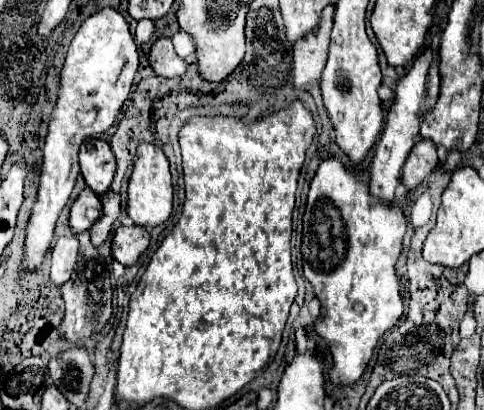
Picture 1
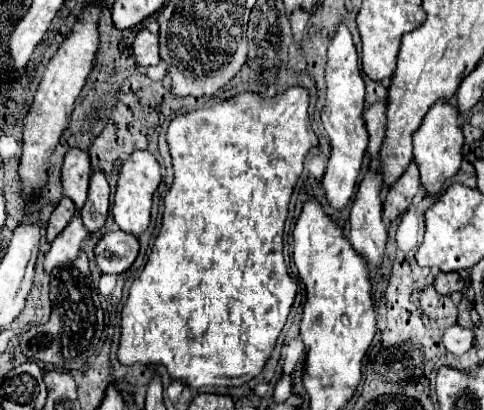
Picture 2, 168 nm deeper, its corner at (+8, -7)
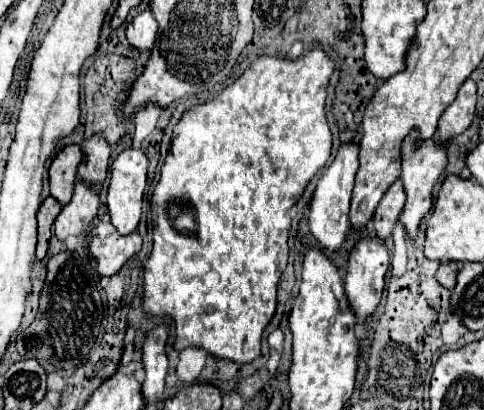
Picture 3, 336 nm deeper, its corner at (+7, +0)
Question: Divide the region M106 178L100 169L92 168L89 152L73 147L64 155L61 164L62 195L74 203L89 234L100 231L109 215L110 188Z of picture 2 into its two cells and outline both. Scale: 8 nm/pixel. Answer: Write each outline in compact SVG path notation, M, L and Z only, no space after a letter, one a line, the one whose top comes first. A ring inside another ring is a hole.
M69 148L61 164L61 187L63 197L74 203L76 211L84 207L92 171L89 152Z
M93 169L88 183L88 197L84 207L79 210L89 234L100 231L109 215L110 188L106 178L100 169Z

